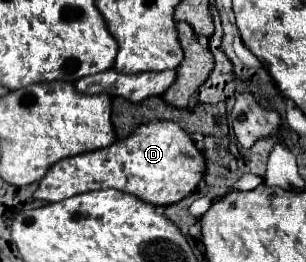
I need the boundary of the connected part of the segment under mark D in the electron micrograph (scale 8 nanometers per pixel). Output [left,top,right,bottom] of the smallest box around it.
[34,121,204,207]

